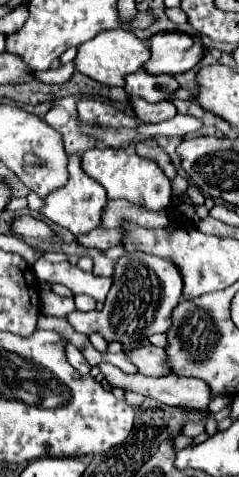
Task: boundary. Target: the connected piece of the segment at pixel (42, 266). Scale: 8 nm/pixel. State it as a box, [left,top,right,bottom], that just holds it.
[33,258,112,300]

